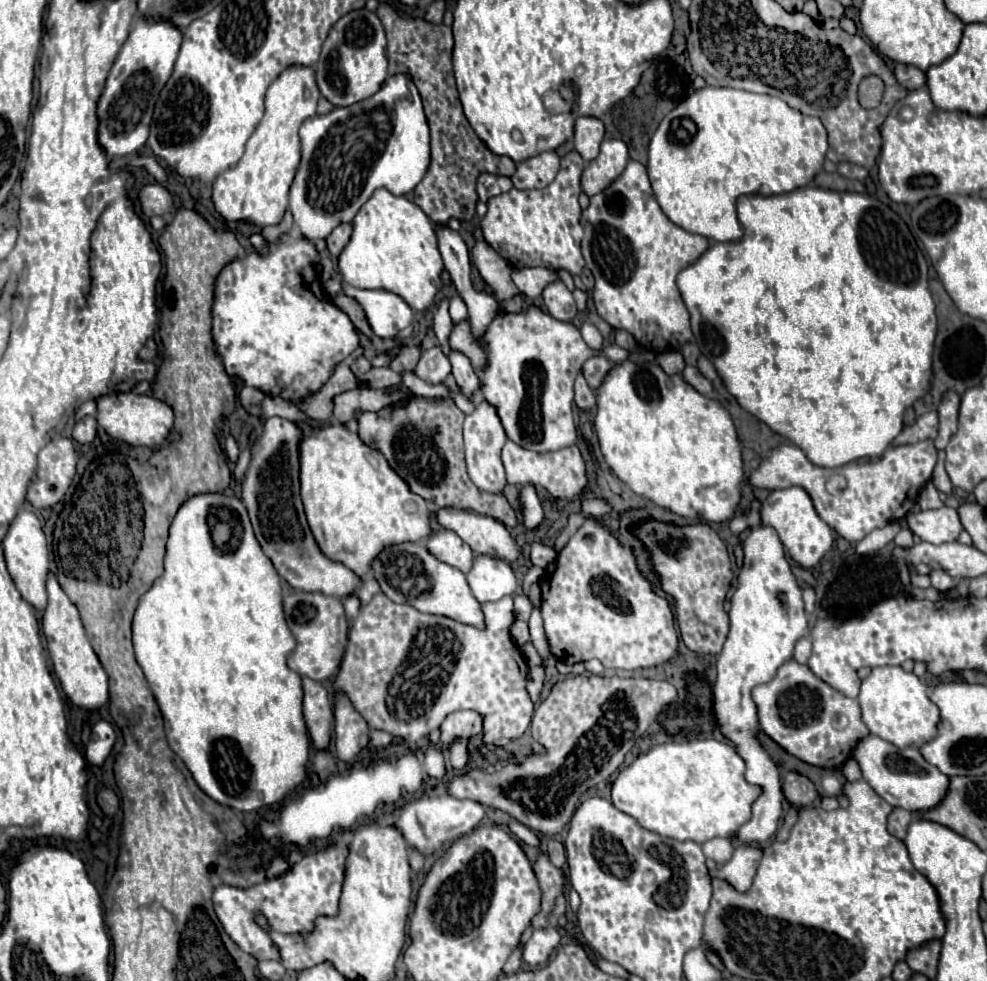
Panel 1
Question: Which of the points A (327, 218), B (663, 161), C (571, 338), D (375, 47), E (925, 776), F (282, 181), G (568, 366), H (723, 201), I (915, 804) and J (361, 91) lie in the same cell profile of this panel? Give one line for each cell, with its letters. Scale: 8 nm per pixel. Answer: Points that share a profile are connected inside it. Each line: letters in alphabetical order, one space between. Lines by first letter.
A
B H
C G
D J
E I
F

